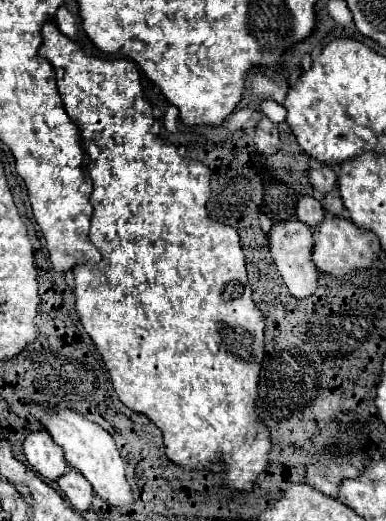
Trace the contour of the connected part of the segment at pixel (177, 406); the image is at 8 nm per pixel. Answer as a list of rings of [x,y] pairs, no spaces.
[[[47,21],[43,25],[43,45],[39,49],[39,57],[47,59],[57,75],[57,89],[61,93],[63,105],[67,115],[73,119],[73,123],[79,129],[81,135],[81,147],[89,157],[89,177],[93,179],[93,235],[91,243],[99,249],[101,253],[101,263],[97,265],[77,265],[73,269],[75,275],[75,309],[77,315],[93,339],[97,351],[101,353],[115,393],[119,395],[121,403],[127,405],[129,409],[147,415],[161,431],[163,431],[163,441],[167,447],[167,457],[183,467],[209,467],[209,463],[215,463],[215,469],[221,469],[227,473],[227,483],[235,487],[237,491],[251,491],[253,481],[257,479],[259,473],[265,471],[267,467],[267,451],[271,447],[269,441],[269,431],[259,423],[255,415],[255,399],[257,399],[257,383],[259,383],[259,369],[261,369],[261,359],[263,359],[263,315],[259,313],[257,305],[253,303],[253,289],[247,279],[245,271],[245,257],[241,251],[239,243],[239,233],[237,229],[223,225],[219,221],[213,221],[207,215],[207,201],[211,197],[211,187],[209,187],[209,177],[211,169],[197,161],[197,159],[187,159],[177,153],[177,147],[159,135],[151,133],[151,125],[155,123],[153,117],[153,107],[143,95],[143,85],[141,85],[141,75],[135,63],[127,59],[101,59],[101,57],[91,57],[87,55],[79,45],[75,45],[67,35],[63,35],[57,27],[55,21]]]

